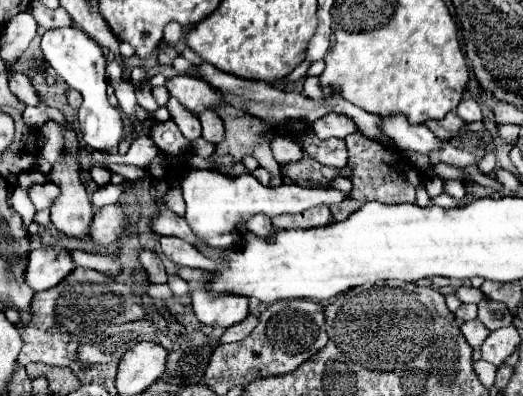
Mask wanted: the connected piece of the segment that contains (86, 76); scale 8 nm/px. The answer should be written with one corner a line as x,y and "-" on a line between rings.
54,28
54,30
44,32
40,40
40,50
48,66
52,66
54,72
62,76
70,88
76,88
84,98
78,110
78,122
80,122
80,132
82,132
82,140
86,142
86,146
104,150
104,152
116,150
118,144
126,140
128,136
128,124
124,122
122,112
108,102
108,96
106,96
108,84
106,84
106,74
104,74
106,60
102,56
100,46
78,28

